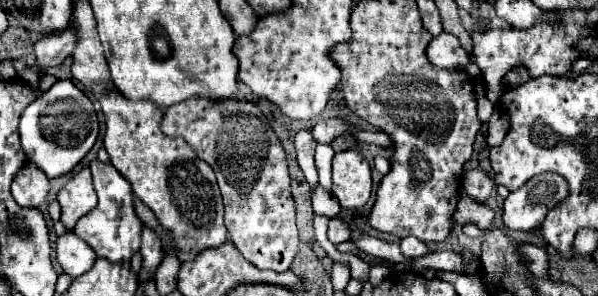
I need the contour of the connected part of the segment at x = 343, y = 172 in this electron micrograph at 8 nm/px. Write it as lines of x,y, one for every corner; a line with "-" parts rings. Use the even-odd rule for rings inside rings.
344,150
332,158
332,194
342,208
360,208
372,190
372,170
360,152

